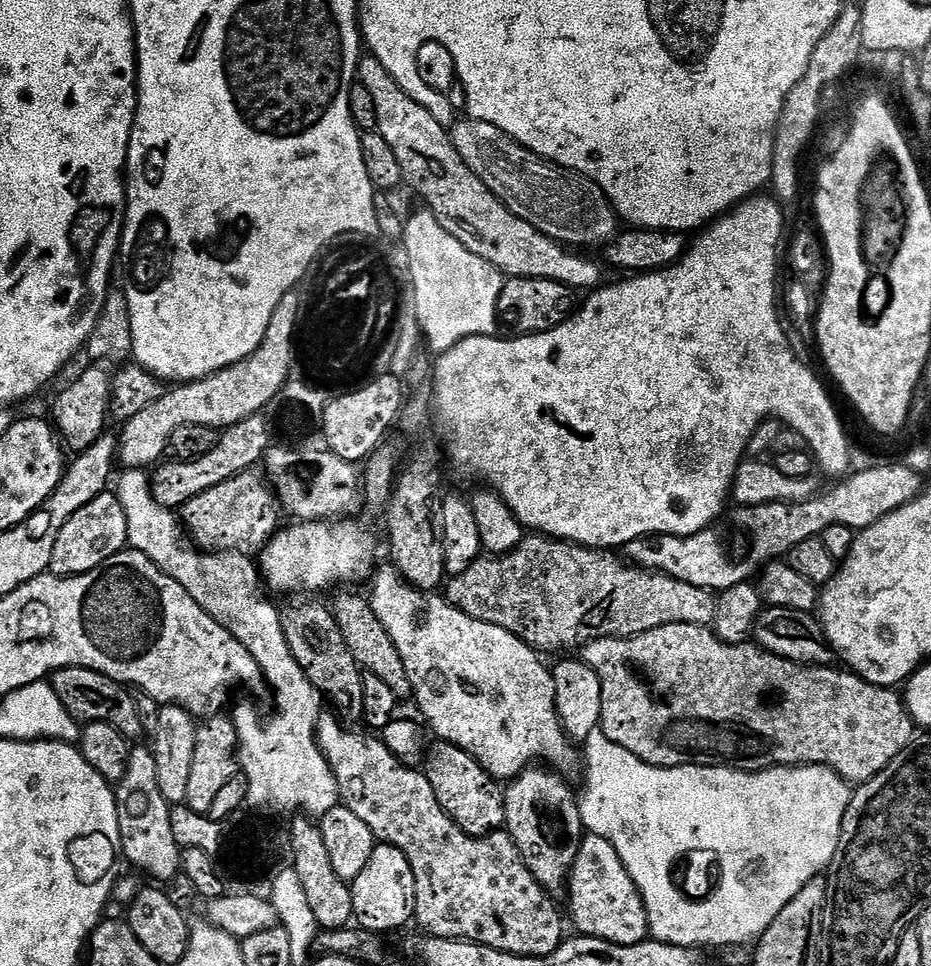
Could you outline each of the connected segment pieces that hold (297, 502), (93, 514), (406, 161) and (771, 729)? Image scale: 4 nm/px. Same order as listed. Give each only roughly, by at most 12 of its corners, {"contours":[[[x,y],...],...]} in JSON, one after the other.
{"contours":[[[269,447],[281,509],[335,521],[362,500],[361,469],[327,450]],[[115,491],[62,526],[50,572],[80,576],[128,544]],[[370,54],[356,65],[426,208],[505,277],[573,290],[600,268],[518,218],[449,129]],[[703,624],[583,645],[599,731],[655,768],[914,739],[901,693]]]}

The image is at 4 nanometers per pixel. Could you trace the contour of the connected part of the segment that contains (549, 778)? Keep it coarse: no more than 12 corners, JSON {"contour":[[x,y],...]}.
{"contour":[[561,773],[507,781],[504,828],[544,891],[563,893],[586,829]]}

